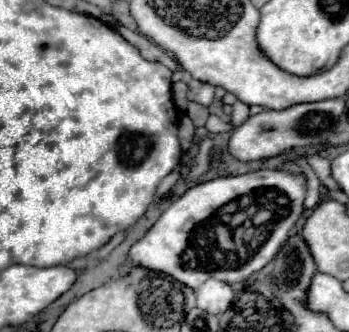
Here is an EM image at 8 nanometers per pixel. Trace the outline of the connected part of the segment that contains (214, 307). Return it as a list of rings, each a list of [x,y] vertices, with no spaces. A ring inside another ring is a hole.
[[[207,280],[197,290],[197,308],[203,308],[205,312],[211,312],[213,316],[221,316],[233,302],[235,292],[229,284],[219,280]]]

